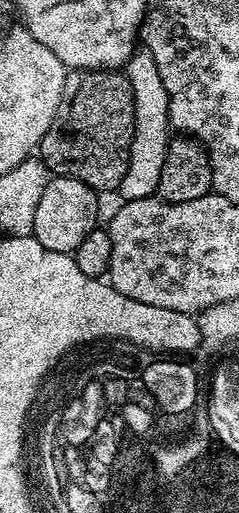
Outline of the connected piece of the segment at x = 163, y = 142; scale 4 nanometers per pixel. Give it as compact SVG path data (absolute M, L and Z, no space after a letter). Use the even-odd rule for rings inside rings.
M147 49L133 54L126 64L130 89L134 89L134 133L128 146L128 164L118 190L124 200L150 199L156 195L158 177L162 177L162 161L166 159L170 142L170 120L168 117L168 94L158 74L158 65Z

